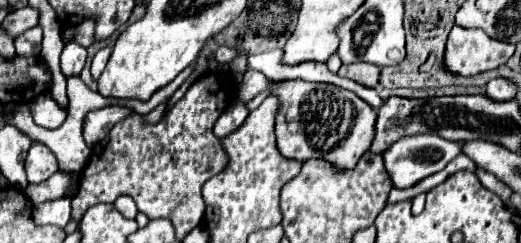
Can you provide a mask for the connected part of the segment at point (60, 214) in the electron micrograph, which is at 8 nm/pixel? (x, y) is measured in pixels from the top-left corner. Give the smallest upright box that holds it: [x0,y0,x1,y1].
[32,197,70,227]

